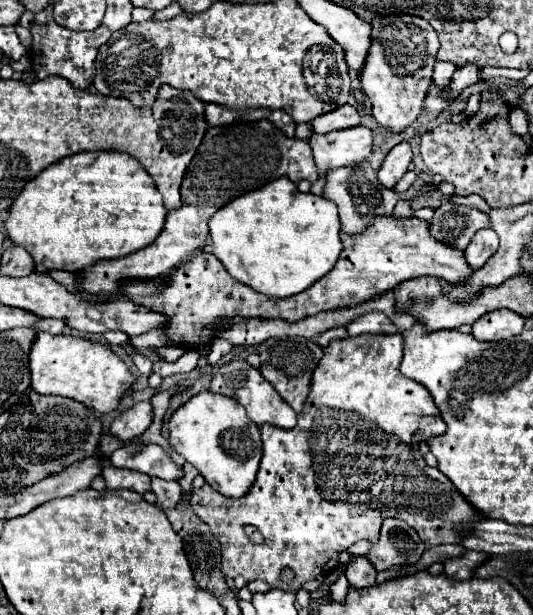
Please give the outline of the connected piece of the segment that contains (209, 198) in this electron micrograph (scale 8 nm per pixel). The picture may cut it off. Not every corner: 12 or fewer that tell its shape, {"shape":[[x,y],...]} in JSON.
{"shape":[[268,120],[208,128],[160,236],[76,274],[110,298],[204,246],[218,208],[280,176],[318,178]]}

